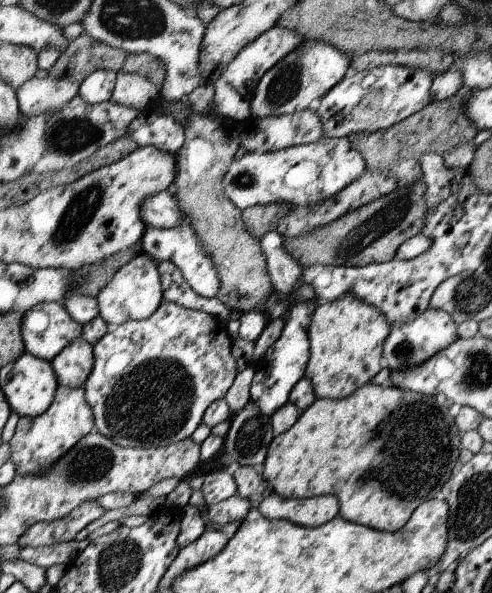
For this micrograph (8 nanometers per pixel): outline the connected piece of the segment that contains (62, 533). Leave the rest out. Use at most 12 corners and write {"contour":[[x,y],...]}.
{"contour":[[97,499],[85,501],[53,522],[37,522],[17,545],[47,547],[75,540],[101,518]]}

